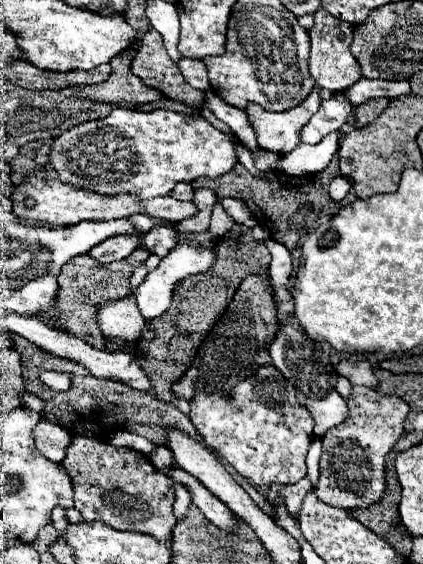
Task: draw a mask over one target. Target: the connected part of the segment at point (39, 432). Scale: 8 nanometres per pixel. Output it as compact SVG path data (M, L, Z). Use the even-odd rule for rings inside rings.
M40 418L40 422L34 426L34 440L36 440L36 448L48 460L62 462L66 456L66 448L72 442L72 434L66 432L66 428L58 424L50 424L48 420Z

